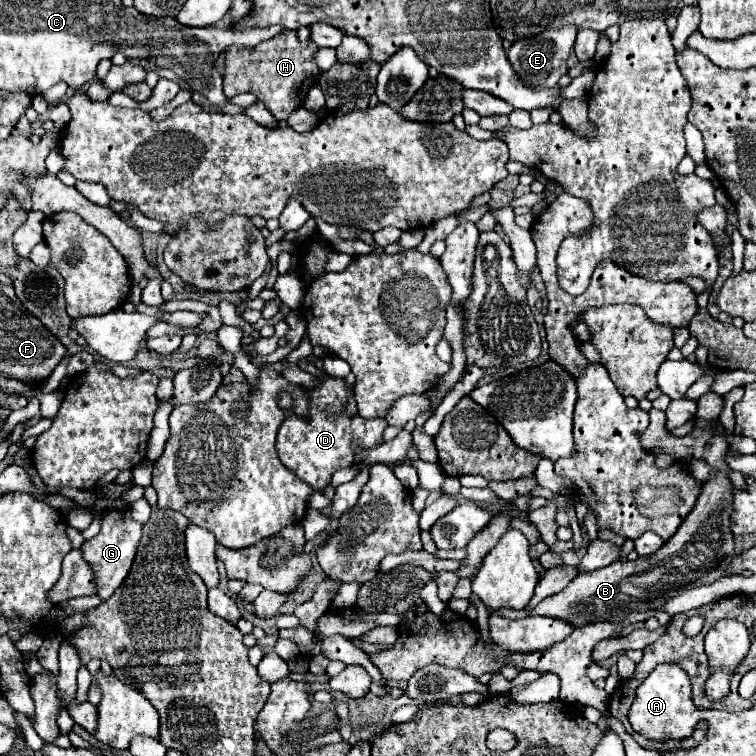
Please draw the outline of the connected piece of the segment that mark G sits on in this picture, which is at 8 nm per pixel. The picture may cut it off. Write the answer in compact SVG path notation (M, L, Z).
M110 508L106 512L98 512L98 518L102 520L100 534L94 536L92 540L86 540L80 550L82 550L84 560L90 564L92 572L94 572L96 596L100 600L108 600L130 572L130 566L132 566L132 560L136 556L136 548L138 548L138 542L142 536L142 524L130 516L128 508L122 508L122 510Z

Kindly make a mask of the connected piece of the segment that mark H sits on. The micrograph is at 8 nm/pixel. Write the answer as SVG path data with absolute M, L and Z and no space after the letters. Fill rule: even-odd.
M286 30L284 34L258 44L256 48L230 46L226 50L226 72L224 72L224 94L228 98L240 92L252 92L276 120L286 120L292 110L296 110L306 92L316 84L320 68L314 62L318 46L314 42L300 42L296 32Z

